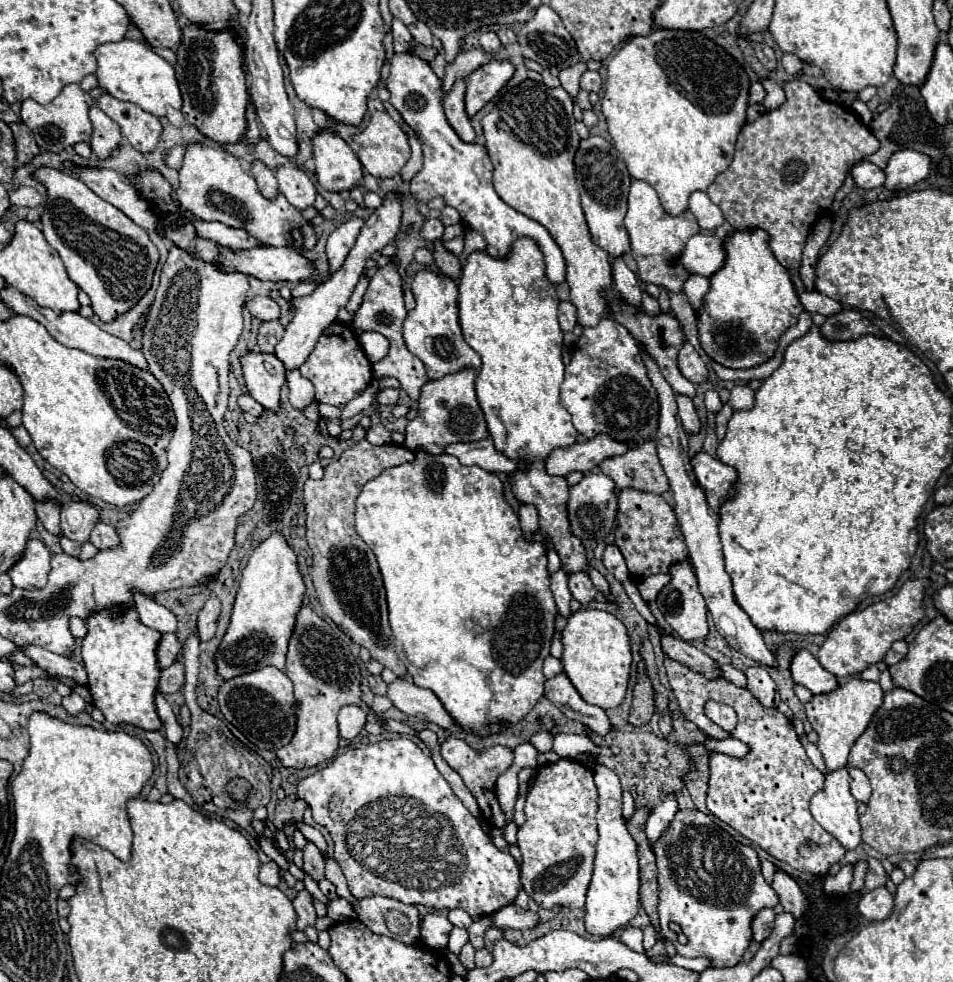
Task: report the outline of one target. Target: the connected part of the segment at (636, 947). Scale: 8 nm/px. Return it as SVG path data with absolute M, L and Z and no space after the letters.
M634 926L624 928L624 930L620 932L618 940L624 942L624 944L626 944L630 950L634 950L634 952L644 952L644 948L642 948L642 930L640 930L640 928L634 928Z

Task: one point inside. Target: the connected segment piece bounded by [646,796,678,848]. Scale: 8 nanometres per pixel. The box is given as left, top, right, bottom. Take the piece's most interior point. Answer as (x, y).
(659, 820)

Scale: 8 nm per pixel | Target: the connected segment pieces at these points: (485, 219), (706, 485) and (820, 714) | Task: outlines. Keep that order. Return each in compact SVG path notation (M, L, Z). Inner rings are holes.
M406 52L406 54L394 54L390 62L390 76L386 80L388 92L390 92L390 104L402 114L406 124L418 134L418 140L422 144L424 152L424 166L422 170L410 180L410 194L418 202L426 202L430 198L442 198L446 206L452 206L460 212L462 224L470 230L476 230L486 240L486 254L492 254L492 258L504 258L508 250L512 250L512 242L516 238L528 236L532 238L538 248L544 254L546 260L546 276L552 284L560 284L566 278L566 264L562 258L562 252L558 244L552 240L548 230L538 224L536 220L516 212L506 202L500 200L492 186L492 162L488 158L488 152L482 144L476 142L462 142L456 130L448 124L442 108L442 82L432 72L428 62L420 60L418 56Z
M698 452L694 458L690 458L690 464L696 474L698 484L706 490L706 500L708 500L710 510L718 512L722 502L728 498L732 484L738 478L736 470L708 456L706 452Z
M854 678L846 682L844 686L836 688L834 692L814 696L812 702L806 704L806 716L812 728L818 732L818 750L822 752L826 772L830 774L832 770L844 768L848 762L850 746L856 742L856 738L866 730L870 718L882 704L882 688L878 682L866 682L860 678Z

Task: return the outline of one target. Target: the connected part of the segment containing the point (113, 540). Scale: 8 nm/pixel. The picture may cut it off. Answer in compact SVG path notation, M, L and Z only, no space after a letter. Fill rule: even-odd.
M98 522L90 534L90 542L98 548L98 550L104 550L104 548L114 548L118 546L118 534L112 526L104 524L104 522Z

